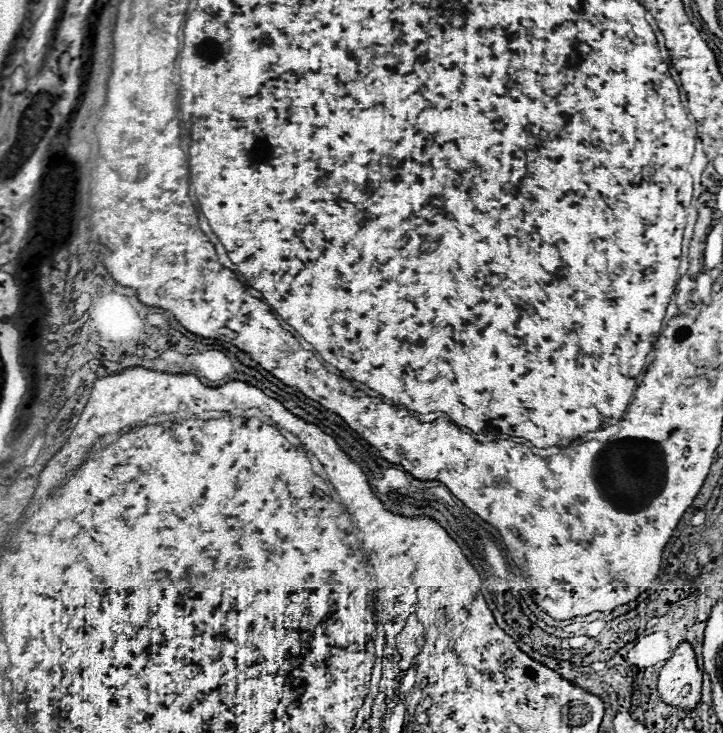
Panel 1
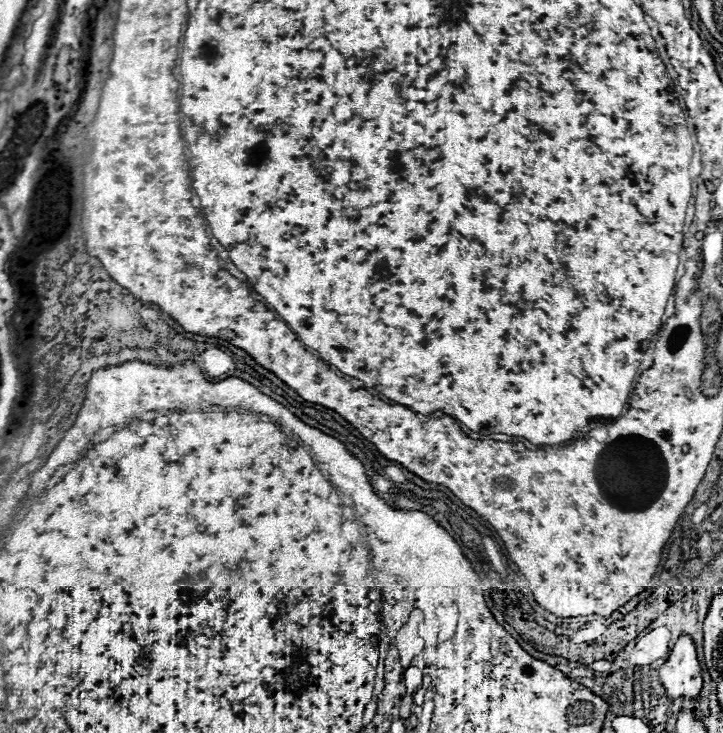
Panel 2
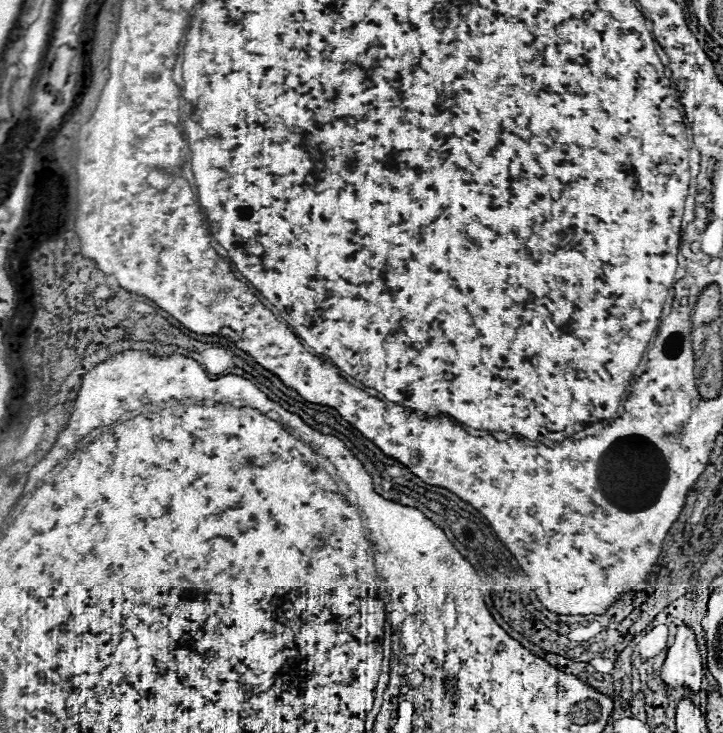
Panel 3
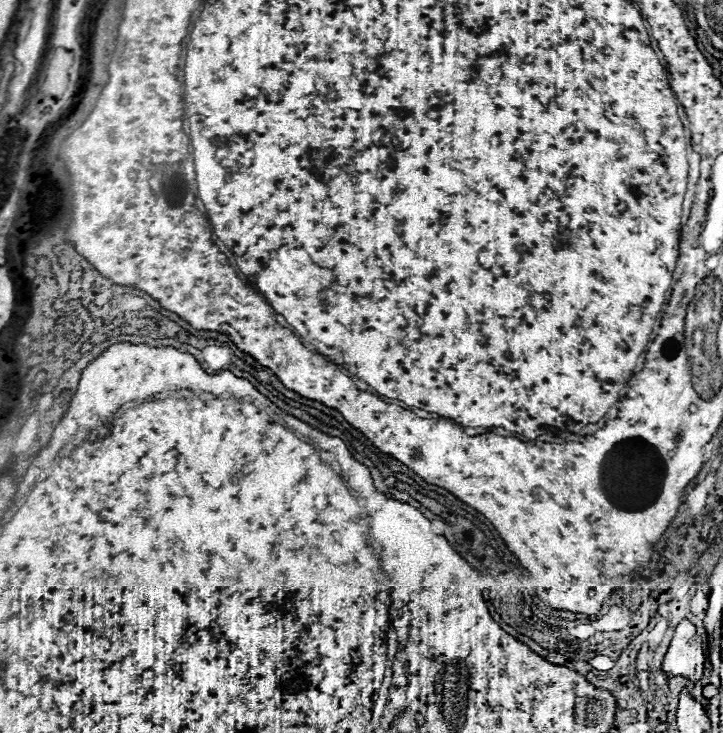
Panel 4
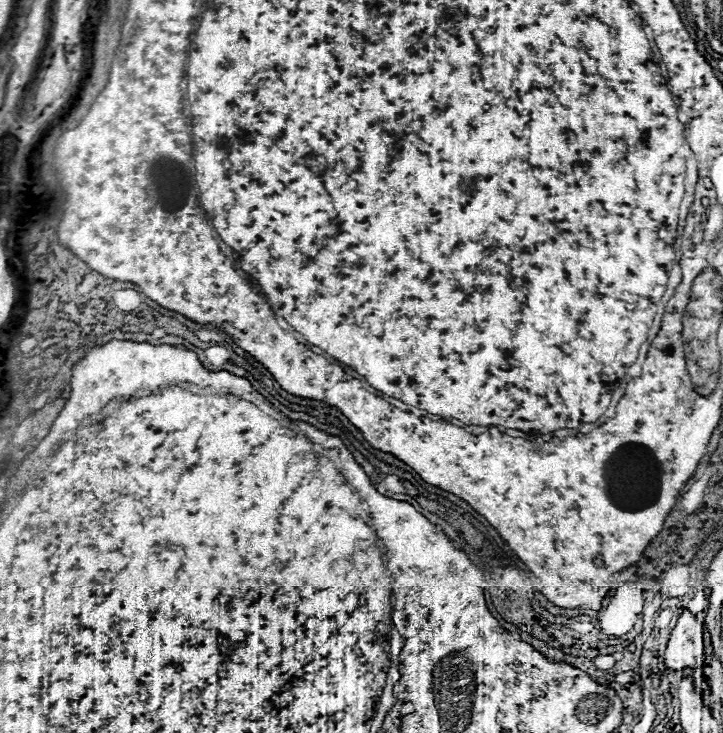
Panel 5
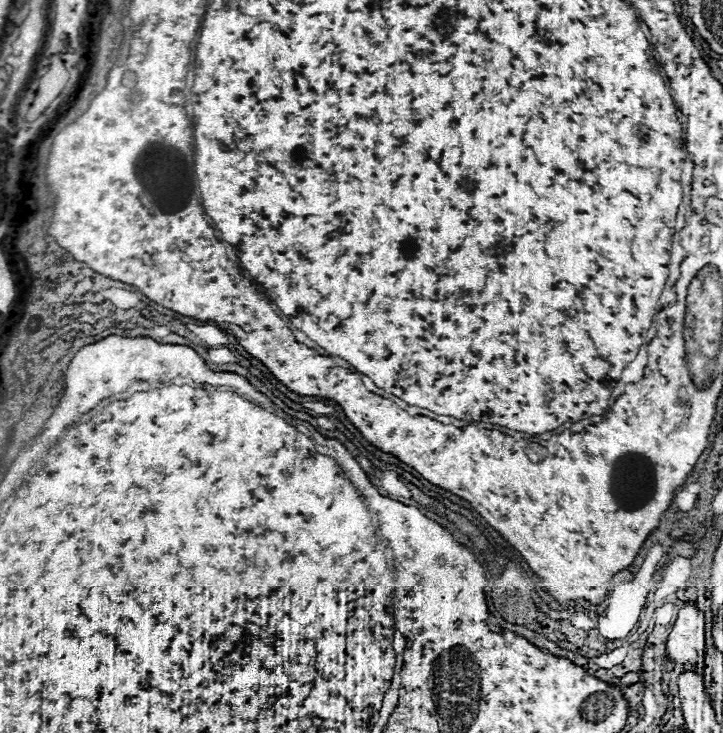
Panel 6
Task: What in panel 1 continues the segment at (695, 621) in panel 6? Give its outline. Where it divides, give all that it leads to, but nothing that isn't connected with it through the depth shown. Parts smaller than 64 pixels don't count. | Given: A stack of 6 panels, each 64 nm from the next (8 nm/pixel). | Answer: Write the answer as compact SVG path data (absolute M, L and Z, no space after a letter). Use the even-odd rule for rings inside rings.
M682 642L660 670L658 692L668 706L692 712L700 702L700 686L702 674L698 672L694 652L690 644Z

